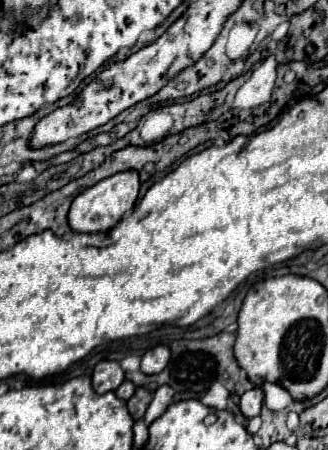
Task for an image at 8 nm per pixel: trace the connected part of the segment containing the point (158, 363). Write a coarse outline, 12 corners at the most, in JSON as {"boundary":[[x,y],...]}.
{"boundary":[[155,346],[141,358],[141,372],[159,374],[171,352]]}

